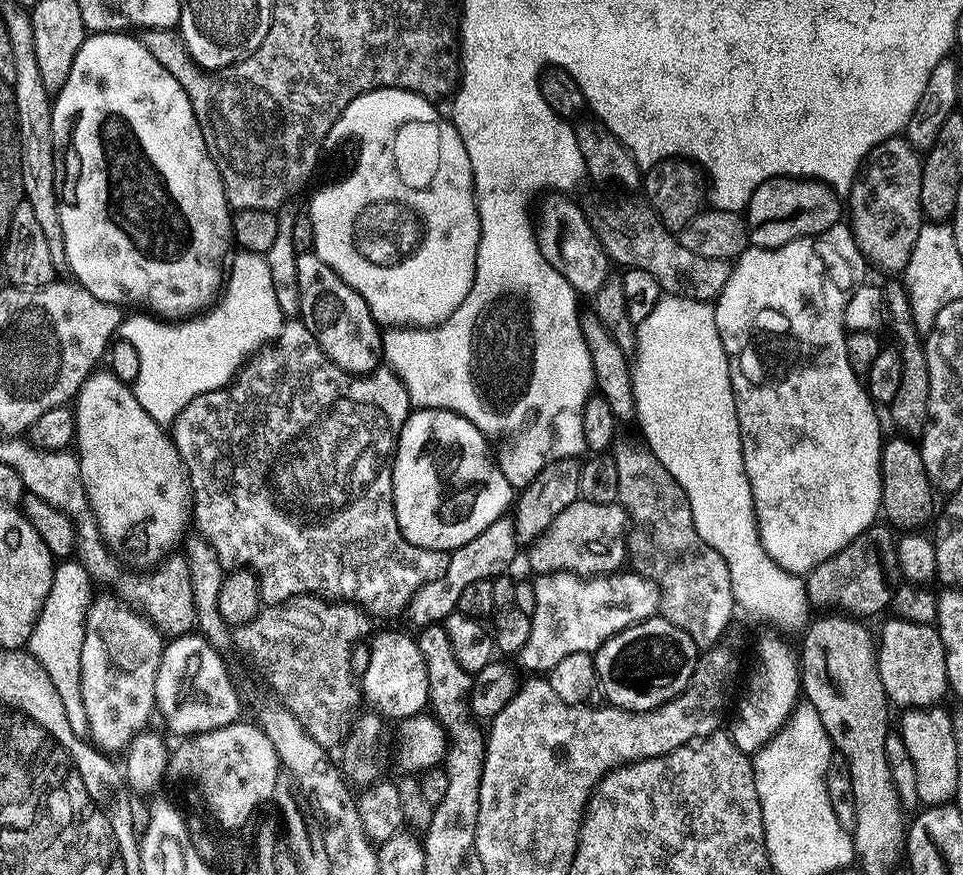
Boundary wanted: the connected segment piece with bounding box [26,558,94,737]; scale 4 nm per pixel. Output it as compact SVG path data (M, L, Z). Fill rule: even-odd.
M75 558L61 559L53 567L50 594L46 594L46 602L26 645L27 651L40 663L42 670L46 670L46 678L50 678L54 690L58 690L70 730L82 737L88 736L86 706L82 706L82 642L88 605L94 599L92 584L88 580L91 580L89 572Z

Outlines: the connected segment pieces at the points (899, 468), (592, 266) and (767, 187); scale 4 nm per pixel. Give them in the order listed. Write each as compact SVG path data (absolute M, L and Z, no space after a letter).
M885 439L880 449L880 498L882 501L882 512L885 517L888 515L889 522L887 521L887 523L891 525L893 529L904 528L900 530L920 530L923 529L920 527L922 527L928 519L928 523L933 519L934 513L938 508L938 500L936 504L935 498L932 497L932 495L934 495L932 479L926 474L919 447L917 447L911 439L899 439L900 440Z
M552 194L549 196L552 197L540 208L540 220L538 216L538 227L535 229L536 242L539 244L546 262L550 262L550 266L554 266L554 270L558 270L558 274L562 274L562 278L566 278L566 282L570 282L570 286L576 289L577 293L595 294L602 286L604 277L607 275L608 260L601 249L596 232L592 228L592 221L574 201L567 200L564 197L567 195Z
M775 176L762 182L750 198L746 209L748 239L758 248L780 248L803 236L817 236L841 223L840 208L842 212L842 200L836 189L821 180Z

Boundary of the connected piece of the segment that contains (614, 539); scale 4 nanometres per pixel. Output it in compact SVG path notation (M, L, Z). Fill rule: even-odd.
M575 500L554 522L532 541L528 552L528 564L533 573L543 574L571 570L581 574L611 574L626 560L626 533L630 521L620 503L599 504L589 500Z

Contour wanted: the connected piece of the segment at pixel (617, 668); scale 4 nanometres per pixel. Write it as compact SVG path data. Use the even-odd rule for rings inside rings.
M657 614L614 634L594 653L599 691L609 705L627 712L649 712L670 702L690 682L698 649L694 638Z

